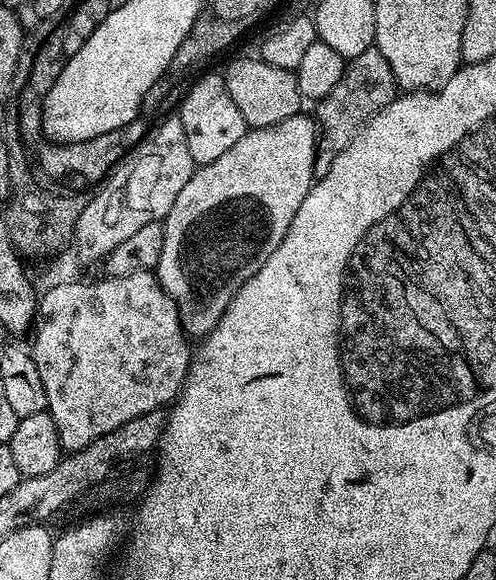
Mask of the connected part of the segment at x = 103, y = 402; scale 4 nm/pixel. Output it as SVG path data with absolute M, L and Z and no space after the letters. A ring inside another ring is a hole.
M138 271L120 279L99 277L94 282L82 281L73 284L59 284L48 291L44 291L38 296L37 318L33 324L34 333L35 340L29 343L29 350L37 365L37 373L41 373L41 385L45 385L46 411L53 417L53 425L57 425L60 448L67 453L84 451L93 441L97 441L103 435L113 433L118 427L129 421L133 421L133 417L141 417L150 411L166 408L182 391L193 358L192 348L187 348L189 339L183 334L183 326L179 320L174 301L164 293L163 286L159 284L158 278L149 271Z

